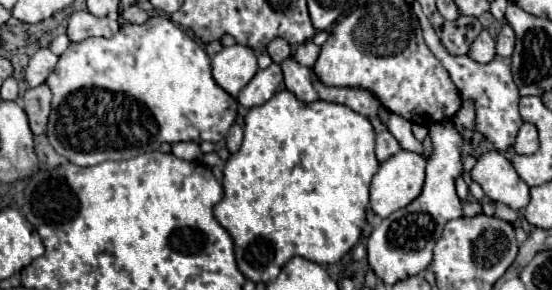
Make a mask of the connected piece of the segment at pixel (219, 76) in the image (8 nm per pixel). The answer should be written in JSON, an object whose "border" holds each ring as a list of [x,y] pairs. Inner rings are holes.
{"border":[[[235,44],[215,54],[211,68],[215,82],[235,98],[239,90],[255,76],[257,58],[249,46]]]}

